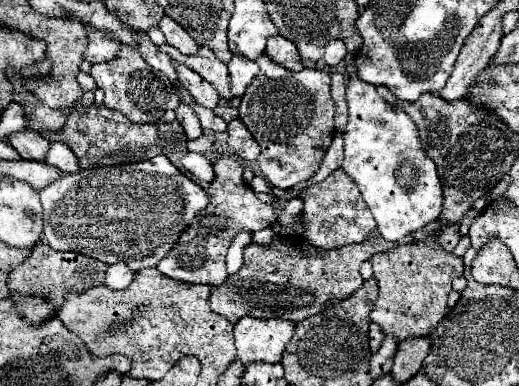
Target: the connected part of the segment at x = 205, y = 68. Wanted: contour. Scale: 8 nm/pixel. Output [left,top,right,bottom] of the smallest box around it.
[160,44,230,99]

